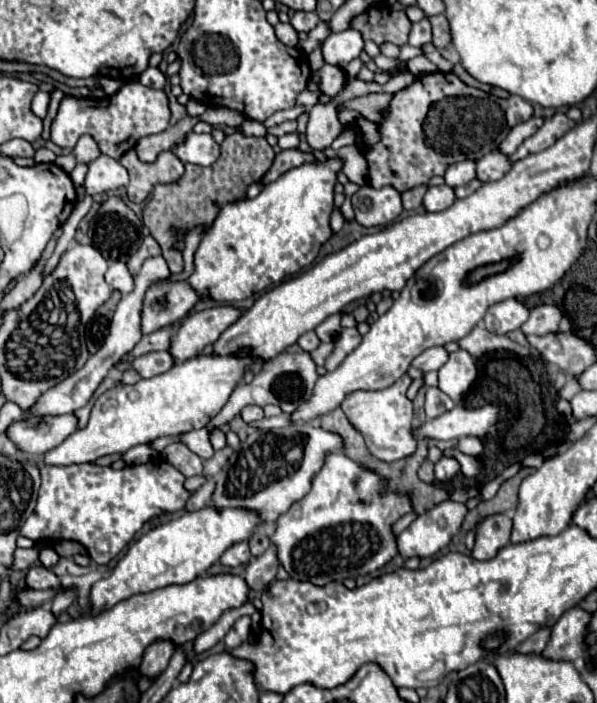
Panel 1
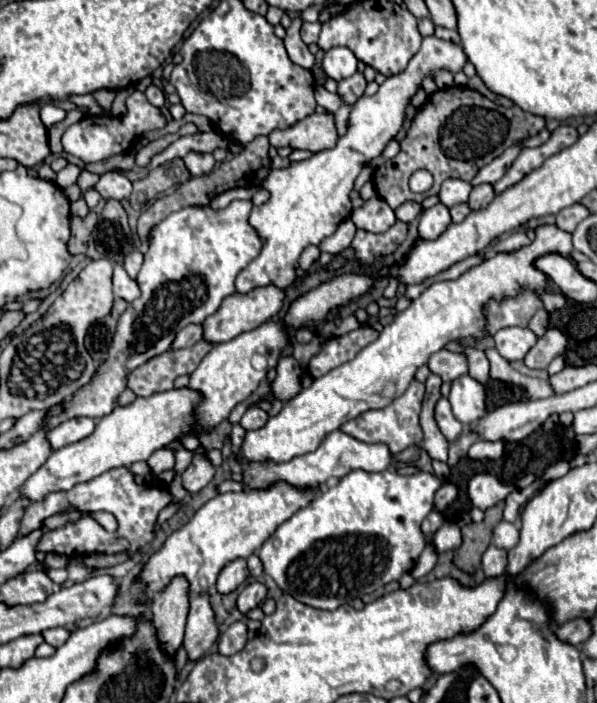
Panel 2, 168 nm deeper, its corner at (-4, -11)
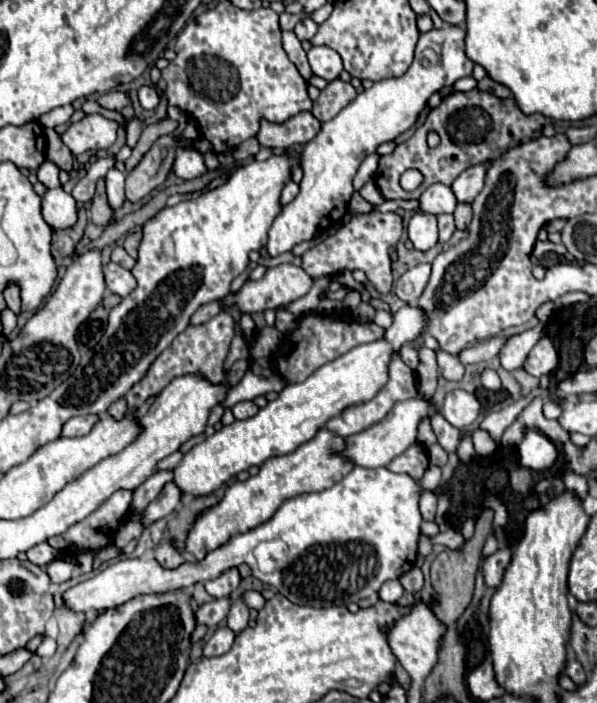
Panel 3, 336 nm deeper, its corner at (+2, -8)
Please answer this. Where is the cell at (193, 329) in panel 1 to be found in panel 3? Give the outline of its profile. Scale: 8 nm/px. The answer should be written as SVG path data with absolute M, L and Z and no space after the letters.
M284 263L268 269L262 279L246 281L236 295L224 299L224 307L236 303L240 311L256 313L264 309L278 309L300 297L304 297L312 287L312 277L294 263Z

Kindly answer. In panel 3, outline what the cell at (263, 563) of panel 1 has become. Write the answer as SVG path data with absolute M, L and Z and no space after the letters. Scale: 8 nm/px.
M238 599L238 601L230 607L230 613L228 613L226 625L228 625L236 635L238 635L242 629L248 627L248 607L244 605L242 599Z

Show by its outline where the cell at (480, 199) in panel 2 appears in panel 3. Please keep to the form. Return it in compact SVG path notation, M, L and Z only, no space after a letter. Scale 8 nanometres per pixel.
M458 205L454 211L454 221L458 231L466 231L472 221L472 207L470 205Z

